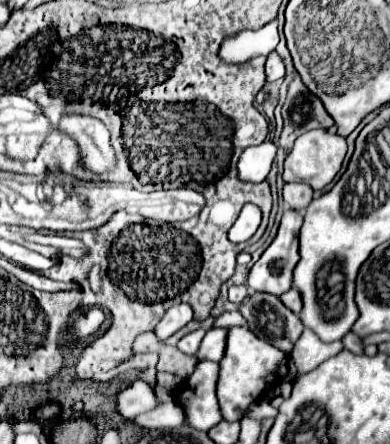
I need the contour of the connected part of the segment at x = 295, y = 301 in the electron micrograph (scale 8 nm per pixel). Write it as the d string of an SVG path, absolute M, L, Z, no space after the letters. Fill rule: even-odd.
M289 289L285 295L279 297L281 303L291 309L293 313L299 313L301 311L301 295L297 295L297 289Z

